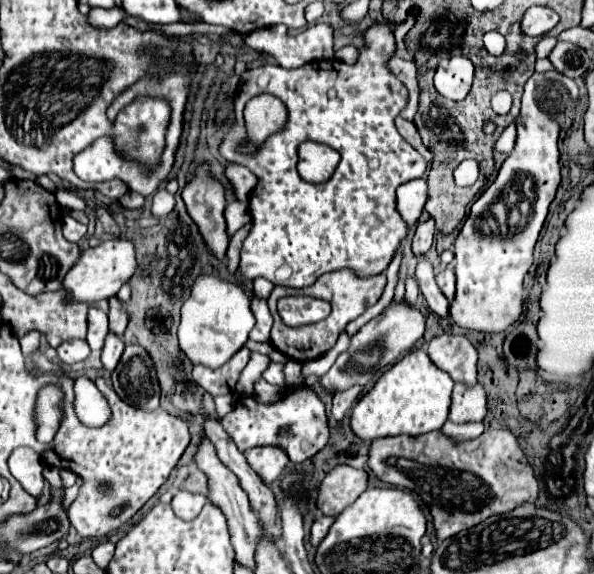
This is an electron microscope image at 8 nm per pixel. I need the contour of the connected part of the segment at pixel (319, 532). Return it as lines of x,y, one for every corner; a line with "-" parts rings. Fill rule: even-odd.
321,515
319,519
315,519
315,523
313,523
313,527
311,527
311,537
309,537
309,541
311,541
313,547
317,547
317,545
321,543
321,539
327,535
331,523
333,523
333,517

